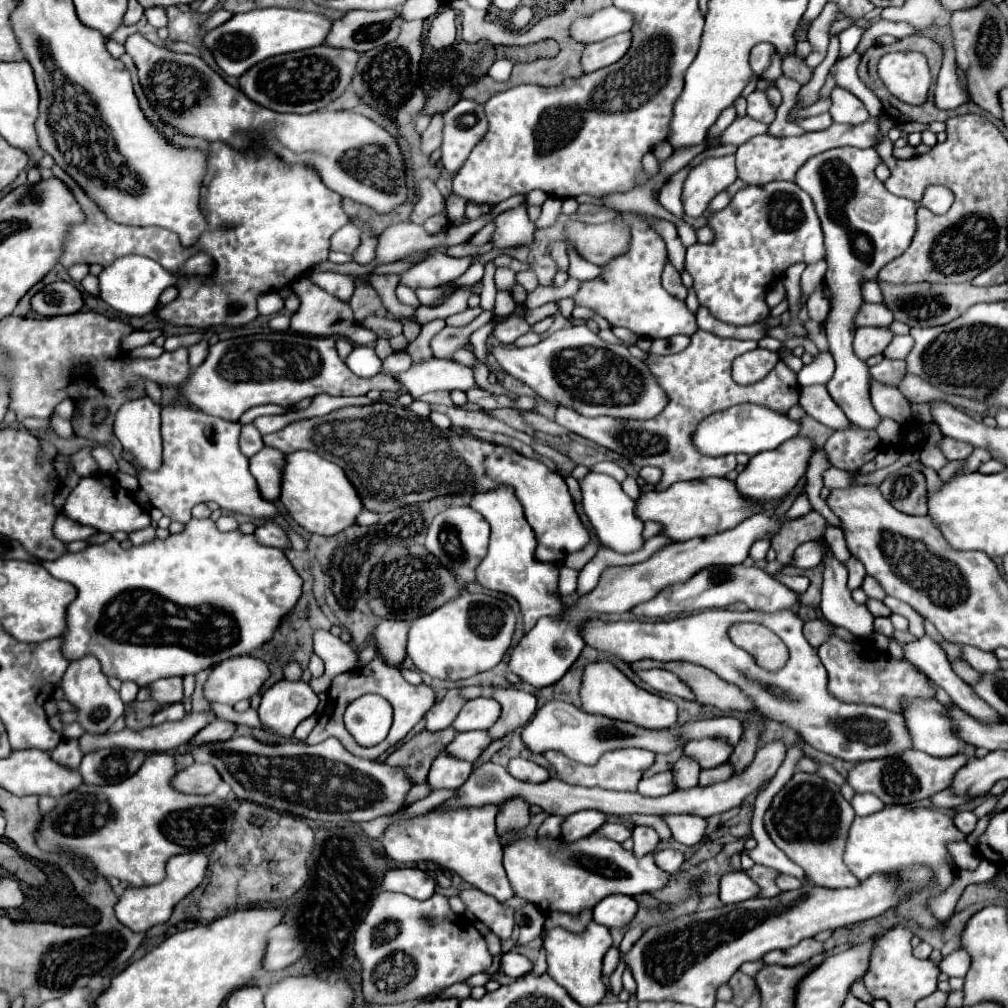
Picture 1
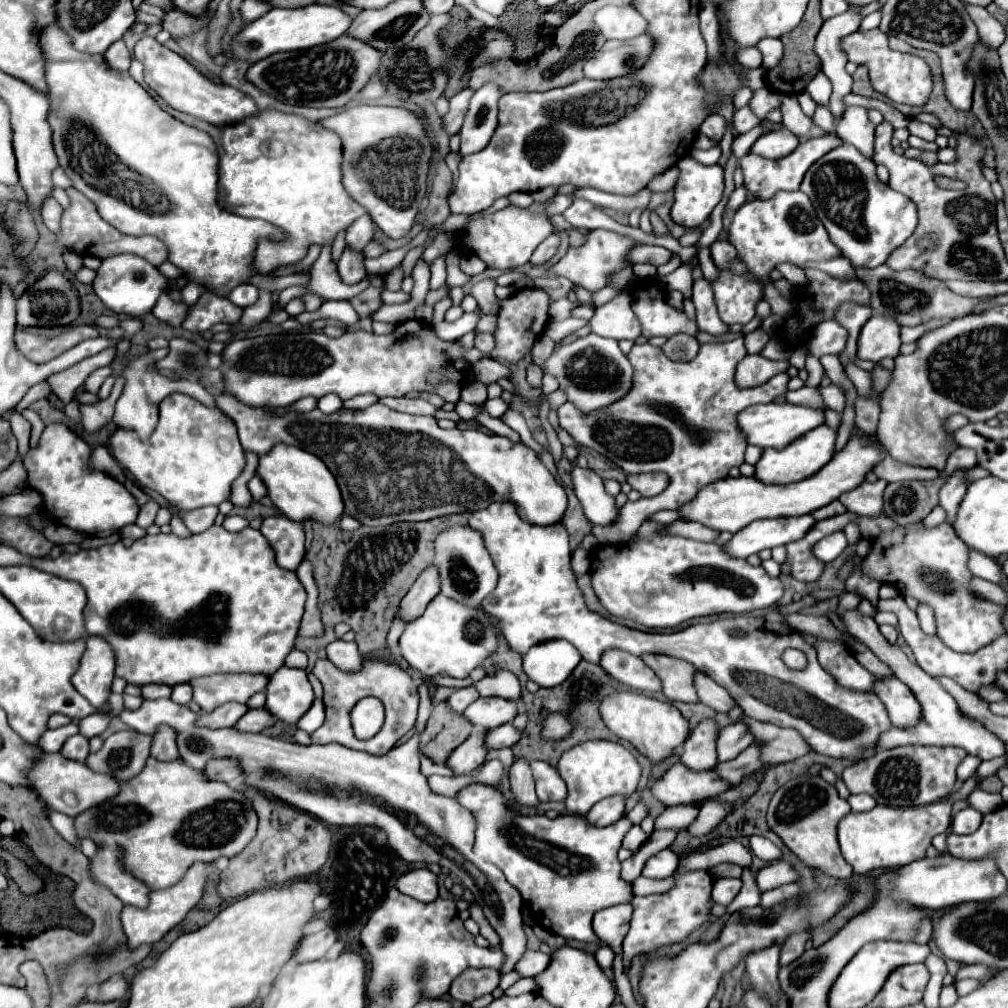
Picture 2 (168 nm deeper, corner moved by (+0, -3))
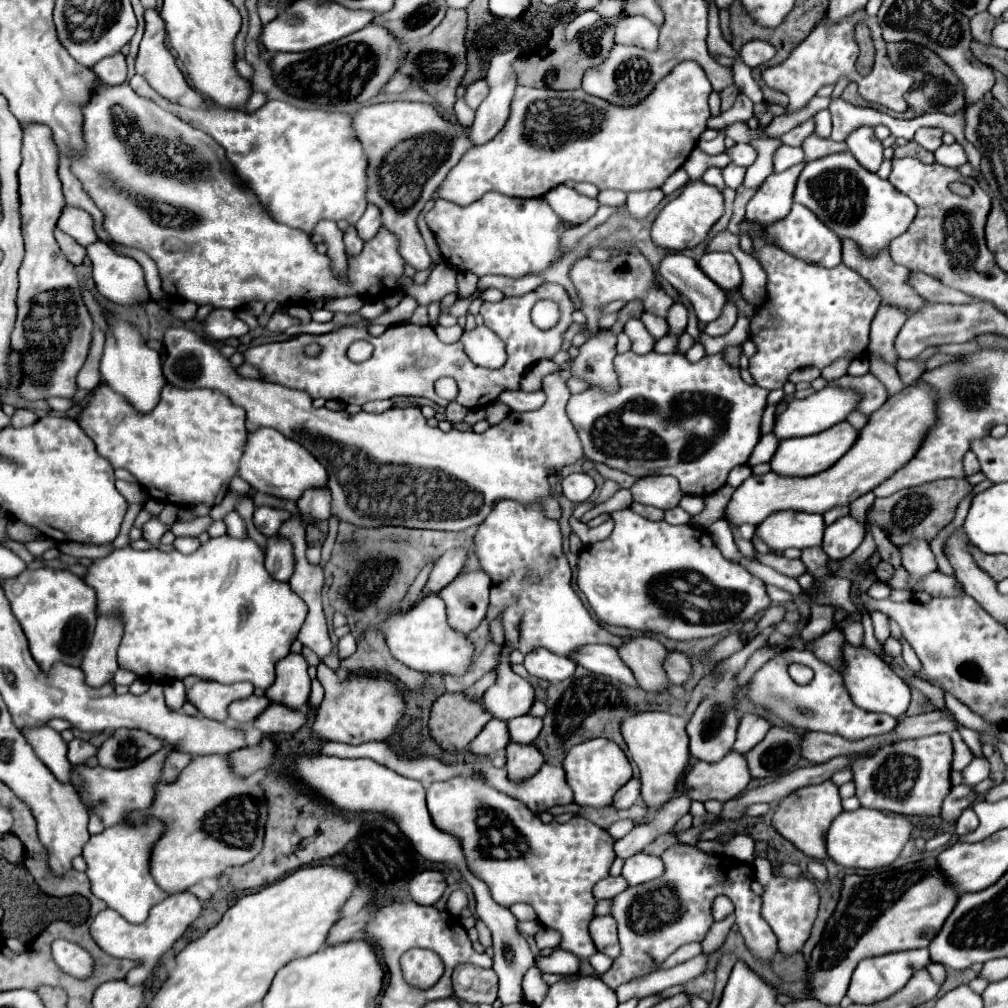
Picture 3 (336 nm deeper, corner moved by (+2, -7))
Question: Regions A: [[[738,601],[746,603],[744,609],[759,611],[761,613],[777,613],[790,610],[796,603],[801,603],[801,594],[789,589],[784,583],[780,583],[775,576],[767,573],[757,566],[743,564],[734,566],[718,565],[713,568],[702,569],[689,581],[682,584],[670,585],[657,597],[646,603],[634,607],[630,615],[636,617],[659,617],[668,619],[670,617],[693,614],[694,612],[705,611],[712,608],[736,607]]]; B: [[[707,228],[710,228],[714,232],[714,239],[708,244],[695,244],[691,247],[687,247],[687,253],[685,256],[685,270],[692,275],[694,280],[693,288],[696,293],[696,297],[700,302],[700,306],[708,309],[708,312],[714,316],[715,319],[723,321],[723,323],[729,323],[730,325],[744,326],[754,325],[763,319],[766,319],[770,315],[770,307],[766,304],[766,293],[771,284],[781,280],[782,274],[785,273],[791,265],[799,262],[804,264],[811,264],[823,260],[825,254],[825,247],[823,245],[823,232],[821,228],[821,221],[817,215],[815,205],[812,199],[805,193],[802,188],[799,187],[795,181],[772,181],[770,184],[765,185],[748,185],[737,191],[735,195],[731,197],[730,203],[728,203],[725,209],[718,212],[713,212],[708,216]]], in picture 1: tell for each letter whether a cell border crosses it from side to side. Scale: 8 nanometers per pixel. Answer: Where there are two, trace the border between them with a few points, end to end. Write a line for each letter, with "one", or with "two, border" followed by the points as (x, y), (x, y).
A: one
B: one

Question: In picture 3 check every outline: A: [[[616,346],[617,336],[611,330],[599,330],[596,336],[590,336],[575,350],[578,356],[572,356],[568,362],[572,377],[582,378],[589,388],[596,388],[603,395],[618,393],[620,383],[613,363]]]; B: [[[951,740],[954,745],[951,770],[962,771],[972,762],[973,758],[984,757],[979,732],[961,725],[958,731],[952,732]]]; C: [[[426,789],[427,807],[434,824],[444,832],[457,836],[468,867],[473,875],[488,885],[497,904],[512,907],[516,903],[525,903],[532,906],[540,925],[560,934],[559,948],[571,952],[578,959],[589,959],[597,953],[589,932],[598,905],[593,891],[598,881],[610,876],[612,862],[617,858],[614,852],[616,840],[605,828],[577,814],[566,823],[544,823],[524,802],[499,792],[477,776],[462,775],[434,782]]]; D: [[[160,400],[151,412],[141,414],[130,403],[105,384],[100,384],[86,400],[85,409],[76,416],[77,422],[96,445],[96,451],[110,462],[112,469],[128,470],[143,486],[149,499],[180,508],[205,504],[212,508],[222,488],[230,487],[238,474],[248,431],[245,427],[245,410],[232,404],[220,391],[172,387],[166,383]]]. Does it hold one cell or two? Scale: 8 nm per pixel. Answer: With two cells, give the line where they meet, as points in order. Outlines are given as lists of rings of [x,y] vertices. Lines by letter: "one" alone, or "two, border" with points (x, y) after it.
A: one
B: two, border (958, 730), (961, 738), (975, 756)
C: one
D: one

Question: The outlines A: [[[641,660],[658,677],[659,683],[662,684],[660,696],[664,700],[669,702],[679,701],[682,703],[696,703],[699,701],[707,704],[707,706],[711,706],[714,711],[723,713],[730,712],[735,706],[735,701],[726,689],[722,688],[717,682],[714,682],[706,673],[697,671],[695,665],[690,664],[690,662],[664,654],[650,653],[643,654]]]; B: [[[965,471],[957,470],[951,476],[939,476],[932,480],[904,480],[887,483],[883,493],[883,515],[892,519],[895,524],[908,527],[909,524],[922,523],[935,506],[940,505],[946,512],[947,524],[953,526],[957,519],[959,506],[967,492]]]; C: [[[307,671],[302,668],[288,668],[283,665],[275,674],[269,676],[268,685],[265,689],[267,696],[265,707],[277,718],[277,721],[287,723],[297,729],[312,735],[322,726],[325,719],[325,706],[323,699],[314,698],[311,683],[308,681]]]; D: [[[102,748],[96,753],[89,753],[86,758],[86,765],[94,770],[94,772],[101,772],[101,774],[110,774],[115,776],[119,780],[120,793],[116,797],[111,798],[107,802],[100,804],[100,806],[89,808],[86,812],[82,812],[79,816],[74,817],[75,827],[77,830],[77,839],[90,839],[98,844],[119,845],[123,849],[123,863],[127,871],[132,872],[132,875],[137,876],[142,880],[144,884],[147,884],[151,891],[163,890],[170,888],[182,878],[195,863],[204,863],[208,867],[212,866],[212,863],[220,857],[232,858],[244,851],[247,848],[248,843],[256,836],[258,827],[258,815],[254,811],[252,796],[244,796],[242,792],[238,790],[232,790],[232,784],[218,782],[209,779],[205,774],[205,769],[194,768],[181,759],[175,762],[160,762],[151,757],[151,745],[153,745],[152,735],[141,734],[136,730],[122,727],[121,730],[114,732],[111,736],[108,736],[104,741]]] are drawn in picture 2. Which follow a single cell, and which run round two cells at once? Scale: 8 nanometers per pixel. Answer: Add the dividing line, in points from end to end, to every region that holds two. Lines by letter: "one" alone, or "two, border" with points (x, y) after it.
A: two, border (697, 671), (693, 675), (693, 686), (699, 700)
B: two, border (947, 477), (938, 492), (939, 504)
C: two, border (314, 698), (308, 709), (297, 720), (296, 726)
D: two, border (150, 756), (138, 773), (121, 783)

